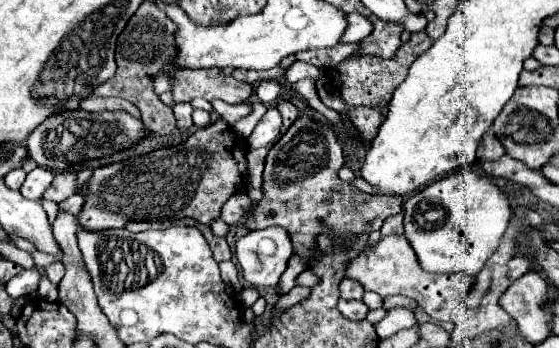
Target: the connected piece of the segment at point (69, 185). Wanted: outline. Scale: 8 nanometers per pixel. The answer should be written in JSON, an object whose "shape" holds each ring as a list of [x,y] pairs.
{"shape":[[[65,170],[59,172],[51,184],[51,188],[43,194],[43,198],[53,200],[53,202],[63,202],[65,198],[75,194],[75,184],[77,184],[77,172],[75,170]]]}

